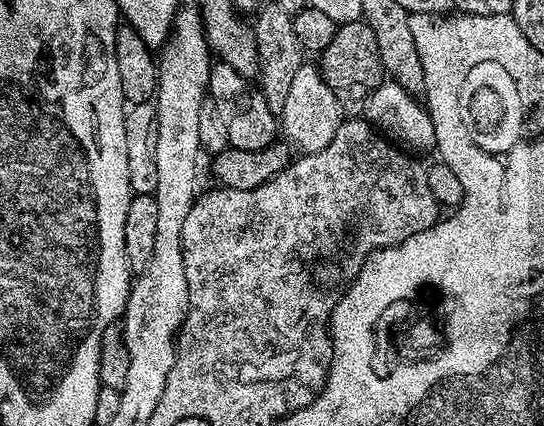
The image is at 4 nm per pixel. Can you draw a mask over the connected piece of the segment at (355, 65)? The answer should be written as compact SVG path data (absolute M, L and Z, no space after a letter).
M353 20L335 27L334 37L328 47L320 53L322 81L336 94L343 113L358 114L370 99L370 95L384 82L384 69L380 62L380 50L376 46L376 34L365 20Z

